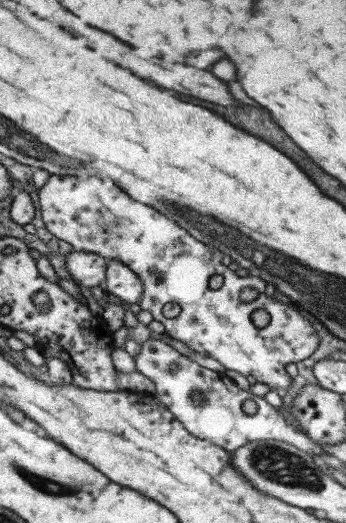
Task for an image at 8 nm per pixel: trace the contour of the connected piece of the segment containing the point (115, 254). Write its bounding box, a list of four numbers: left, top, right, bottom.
[39,175,317,391]

